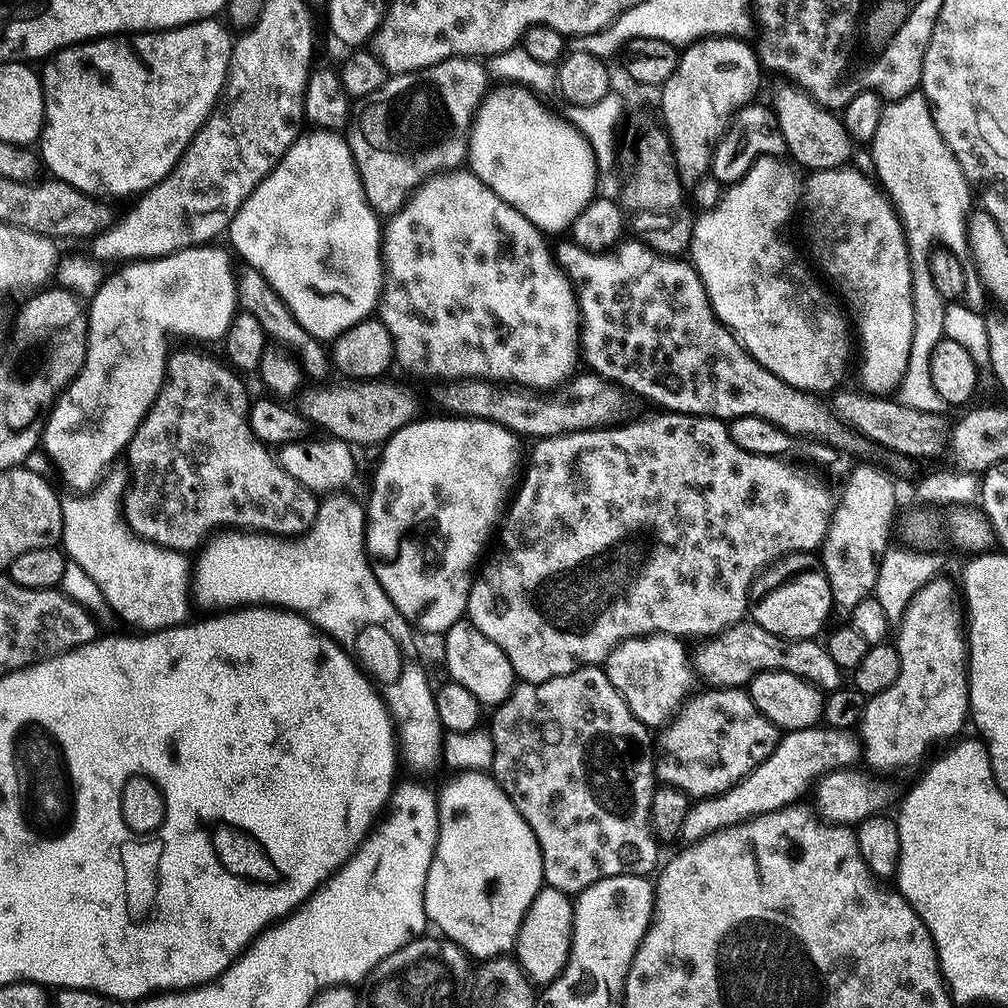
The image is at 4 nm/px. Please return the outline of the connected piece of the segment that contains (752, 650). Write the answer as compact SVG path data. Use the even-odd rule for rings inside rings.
M751 622L731 624L717 631L700 649L694 652L694 672L712 686L739 688L747 685L757 672L789 672L815 684L825 693L841 687L842 670L830 658L827 647L819 639L785 640L770 630Z

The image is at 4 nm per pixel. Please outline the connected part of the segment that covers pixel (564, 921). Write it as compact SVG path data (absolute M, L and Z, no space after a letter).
M541 887L540 893L526 910L520 924L520 935L514 941L514 956L527 972L533 985L547 986L563 972L570 951L572 935L572 913L569 893L556 888Z

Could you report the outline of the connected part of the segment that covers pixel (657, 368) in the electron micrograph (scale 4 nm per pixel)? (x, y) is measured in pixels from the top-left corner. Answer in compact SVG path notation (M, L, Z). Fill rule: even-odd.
M632 238L630 242L621 243L613 250L606 252L588 252L584 248L578 247L575 242L567 242L561 248L555 249L554 255L561 268L572 277L575 287L578 289L578 303L580 306L580 319L582 321L582 352L586 357L588 356L588 364L593 373L598 376L602 376L607 380L611 380L621 385L624 385L627 389L634 388L638 393L650 396L654 400L654 404L658 405L661 409L666 410L666 386L670 386L670 380L672 380L672 388L670 388L670 410L674 412L686 412L689 416L700 416L700 408L702 404L696 404L700 400L696 400L696 388L688 388L688 380L692 378L694 380L694 372L698 370L698 354L704 354L704 352L698 352L700 346L718 346L720 340L724 338L718 338L718 326L712 322L712 319L706 314L706 301L708 301L708 295L704 290L704 284L700 280L700 275L696 273L695 268L691 263L684 258L673 258L670 256L661 256L652 248L647 248L645 244L640 243L639 240ZM690 332L690 340L692 340L692 360L688 360L688 376L684 376L684 380L678 380L678 376L672 376L672 362L670 360L676 360L672 356L668 356L666 352L660 352L660 350L666 350L666 344L668 344L668 338L672 336L666 336L666 334L686 334Z

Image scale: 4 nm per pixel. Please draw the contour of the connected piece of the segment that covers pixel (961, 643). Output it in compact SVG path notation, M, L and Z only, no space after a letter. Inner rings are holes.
M944 574L927 580L916 591L906 606L904 615L898 621L900 629L896 632L894 643L898 650L900 669L894 686L871 697L864 707L862 719L858 724L858 734L864 747L863 759L868 759L867 767L892 768L904 764L911 756L916 756L931 740L960 728L970 716L968 707L968 641L966 639L966 616L962 611L962 600L956 597L958 588L944 577Z

